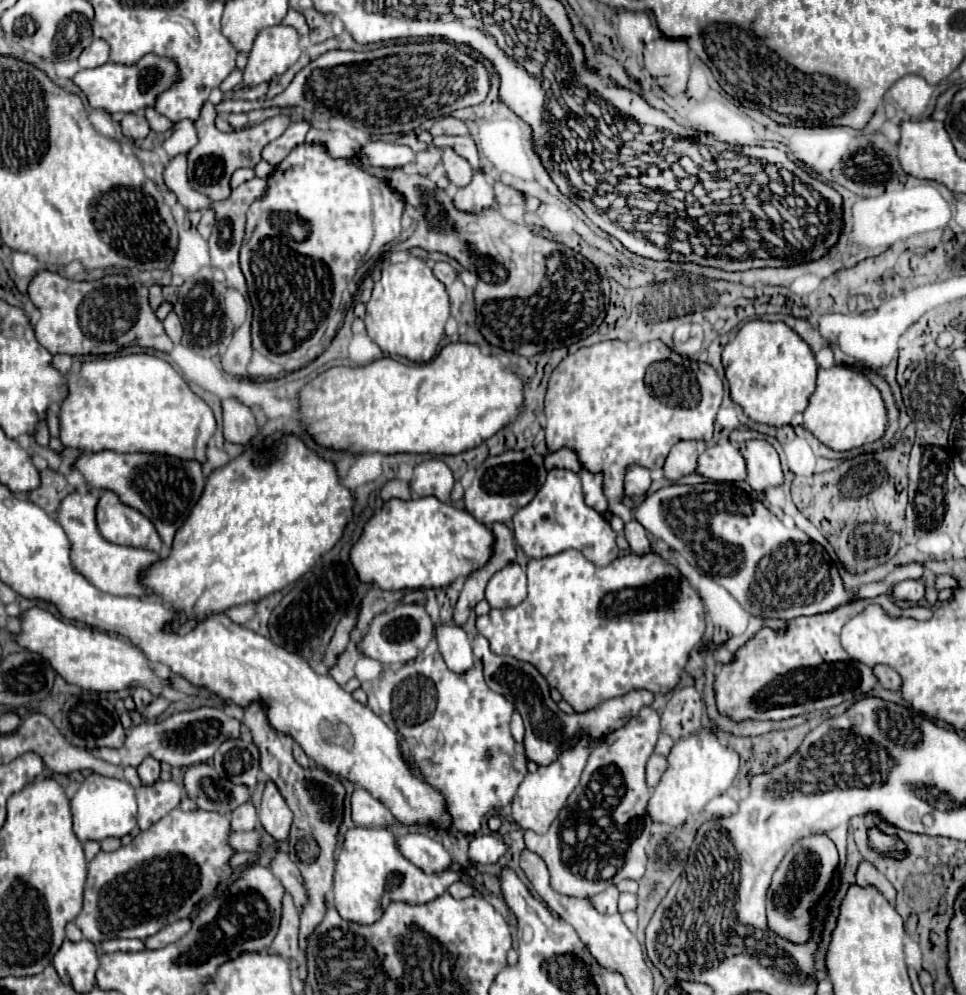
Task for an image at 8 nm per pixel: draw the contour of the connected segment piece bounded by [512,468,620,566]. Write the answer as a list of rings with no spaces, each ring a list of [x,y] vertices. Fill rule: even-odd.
[[[550,470],[534,500],[514,514],[512,528],[516,532],[516,542],[522,546],[528,558],[544,558],[574,548],[582,552],[592,564],[608,566],[620,554],[610,522],[594,508],[586,506],[580,478],[572,470]]]

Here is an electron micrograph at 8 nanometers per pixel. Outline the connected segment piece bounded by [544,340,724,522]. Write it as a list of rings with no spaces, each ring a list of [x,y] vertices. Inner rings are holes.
[[[606,340],[566,356],[550,376],[544,414],[546,414],[546,446],[550,452],[570,448],[578,454],[580,464],[588,472],[604,474],[604,496],[608,510],[620,516],[624,522],[632,520],[630,508],[622,504],[624,498],[624,476],[630,466],[644,466],[648,470],[660,470],[670,448],[678,440],[704,440],[710,442],[714,430],[714,418],[724,396],[724,386],[716,370],[706,362],[684,358],[670,350],[664,342],[652,340],[638,346],[630,346],[622,340]],[[646,380],[684,380],[682,390],[676,398],[676,406],[668,406],[650,394]]]

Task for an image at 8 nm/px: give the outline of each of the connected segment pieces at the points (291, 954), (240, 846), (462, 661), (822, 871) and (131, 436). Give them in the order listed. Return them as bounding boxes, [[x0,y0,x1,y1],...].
[[268,894,300,958],[230,832,258,852],[436,624,474,672],[766,834,838,944],[60,354,216,462]]

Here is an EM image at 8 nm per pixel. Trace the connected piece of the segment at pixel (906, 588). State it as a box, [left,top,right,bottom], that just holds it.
[894,580,926,602]

